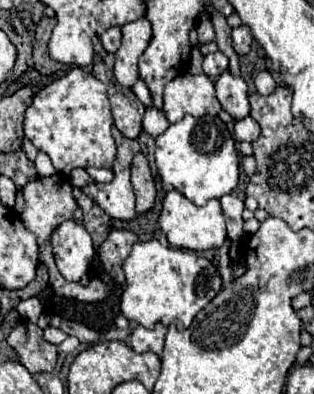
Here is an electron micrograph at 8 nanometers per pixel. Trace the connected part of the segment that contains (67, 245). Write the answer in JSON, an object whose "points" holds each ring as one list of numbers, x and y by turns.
{"points":[[67,220,51,234,55,264,67,282,79,282,93,260,93,242,81,222]]}

